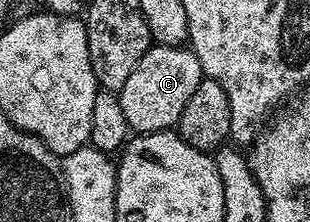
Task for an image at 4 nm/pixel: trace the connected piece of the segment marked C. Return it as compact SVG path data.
M151 44L140 63L136 63L132 75L128 75L128 83L117 90L120 107L124 107L124 119L128 119L131 130L135 134L173 130L203 76L200 59L196 59L189 47Z

